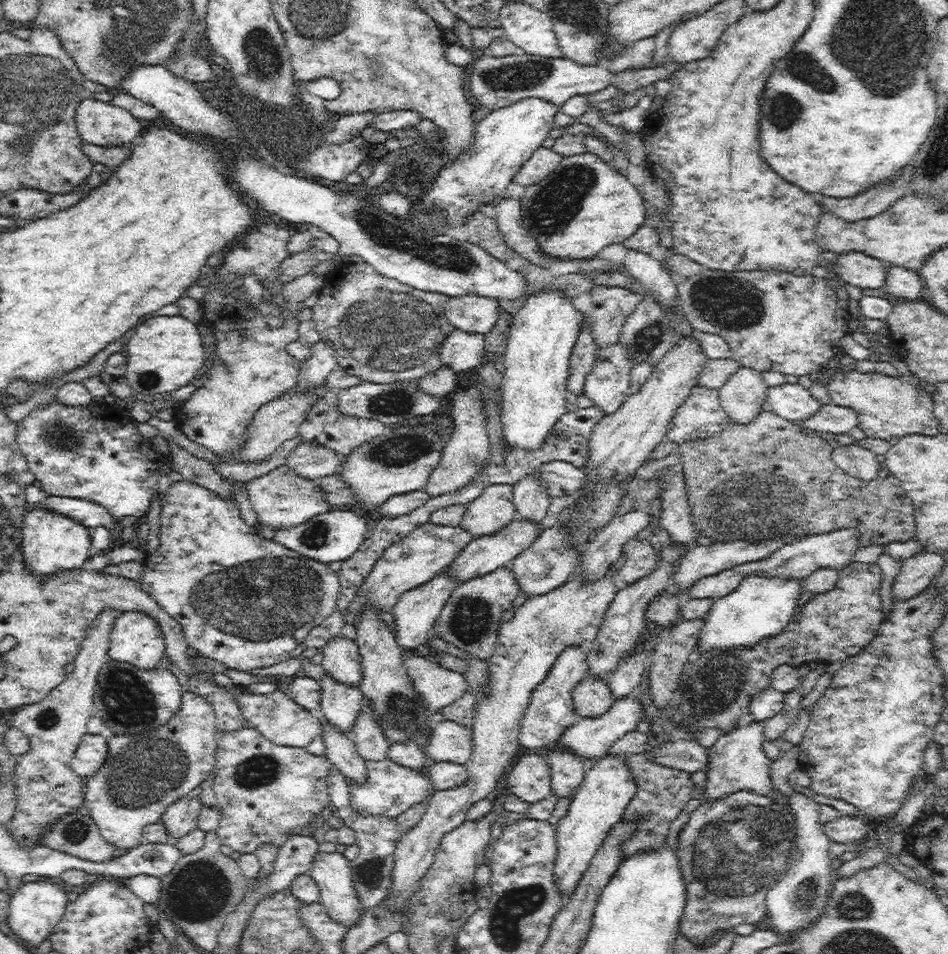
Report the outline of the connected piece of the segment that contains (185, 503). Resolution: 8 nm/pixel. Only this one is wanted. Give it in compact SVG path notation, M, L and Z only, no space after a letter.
M188 481L171 483L171 487L164 495L161 510L161 527L159 530L159 543L157 549L151 550L144 558L144 572L139 580L142 590L152 595L152 598L182 627L188 646L196 648L202 657L218 660L226 667L240 672L249 672L254 668L266 668L284 662L290 658L292 650L302 643L314 626L322 624L335 610L340 590L339 576L327 565L313 558L308 558L295 550L286 548L274 539L264 539L256 531L256 527L246 525L240 515L236 501L230 498L222 498L216 493Z

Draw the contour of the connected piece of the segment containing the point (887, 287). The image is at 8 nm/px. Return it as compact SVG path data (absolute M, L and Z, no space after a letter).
M887 265L887 270L886 284L883 286L884 292L898 298L905 298L908 301L912 301L924 293L922 277L917 271L907 270L896 265Z

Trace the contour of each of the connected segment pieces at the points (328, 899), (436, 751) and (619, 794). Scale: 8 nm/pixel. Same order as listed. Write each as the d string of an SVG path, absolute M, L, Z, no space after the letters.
M318 852L311 877L319 888L319 903L332 920L354 926L366 911L354 888L350 861L343 854Z
M444 720L433 725L426 756L433 763L454 762L464 765L472 756L473 746L472 728Z
M610 754L602 759L598 759L591 766L586 767L582 785L576 790L566 815L556 824L557 856L553 872L557 889L562 894L565 894L565 896L570 897L574 894L574 890L578 886L579 874L586 873L598 848L602 846L604 838L608 836L610 828L623 818L626 807L635 796L637 785L634 775L629 770L630 768L626 767L626 760L618 757L618 755Z

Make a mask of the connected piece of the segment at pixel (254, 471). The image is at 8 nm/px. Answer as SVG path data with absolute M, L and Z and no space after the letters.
M296 435L290 440L282 443L268 458L258 460L258 462L230 462L226 464L216 464L214 469L224 479L228 479L232 483L238 483L243 488L253 478L268 474L271 470L282 466L286 462L288 454L298 446L303 440L299 435Z

